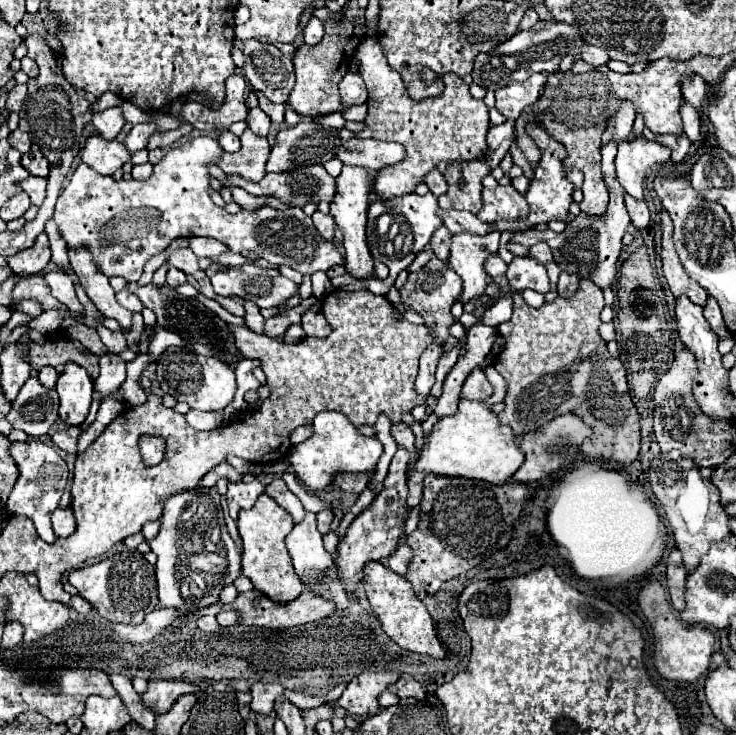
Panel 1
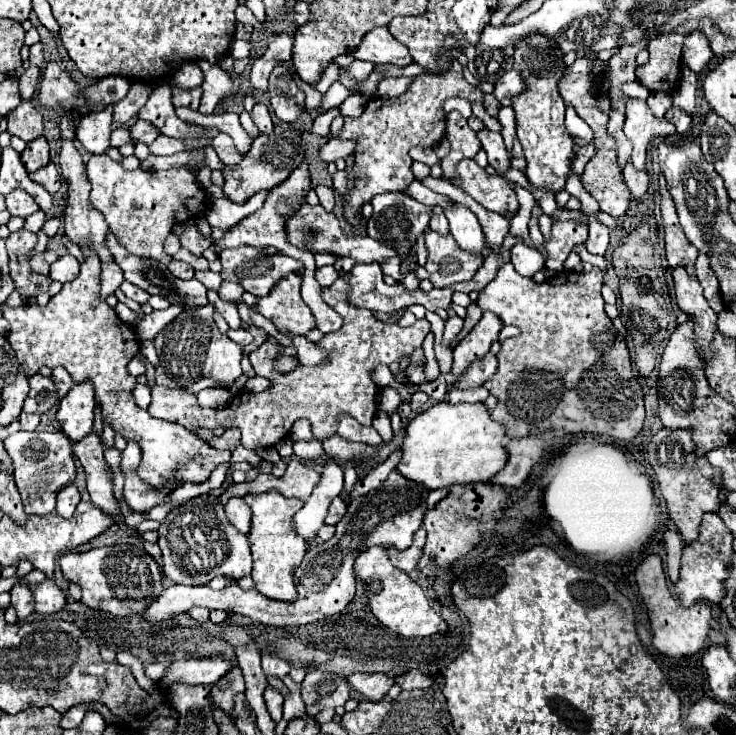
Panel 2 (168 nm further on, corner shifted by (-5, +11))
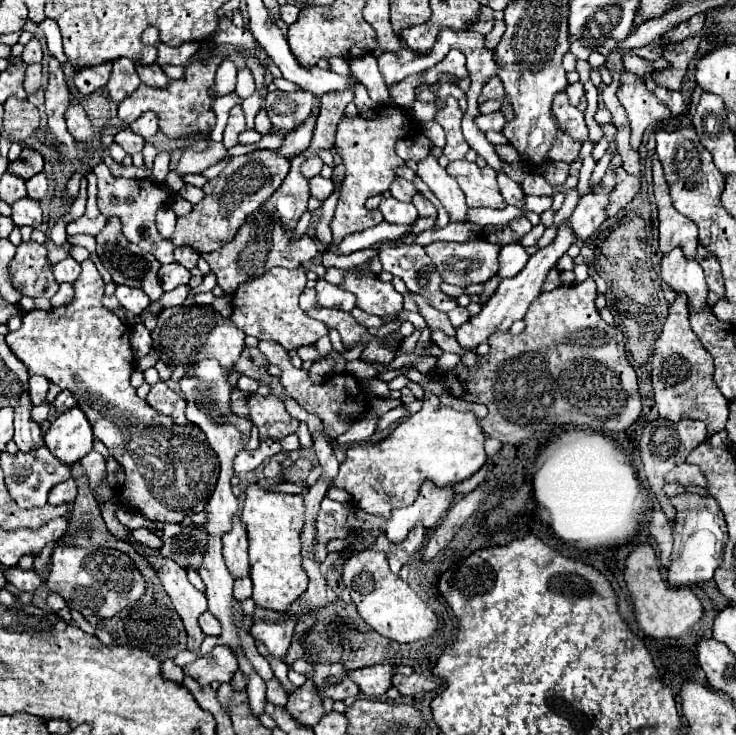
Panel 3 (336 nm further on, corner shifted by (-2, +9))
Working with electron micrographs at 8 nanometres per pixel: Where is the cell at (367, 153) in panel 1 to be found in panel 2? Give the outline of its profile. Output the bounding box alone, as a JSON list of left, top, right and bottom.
[319,137,355,163]

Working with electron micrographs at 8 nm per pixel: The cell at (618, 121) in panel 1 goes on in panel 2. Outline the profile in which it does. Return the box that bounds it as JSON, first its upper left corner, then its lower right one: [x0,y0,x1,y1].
[609,41,649,101]

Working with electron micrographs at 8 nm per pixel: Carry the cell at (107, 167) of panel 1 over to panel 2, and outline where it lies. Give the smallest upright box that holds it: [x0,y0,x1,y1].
[77,105,113,155]

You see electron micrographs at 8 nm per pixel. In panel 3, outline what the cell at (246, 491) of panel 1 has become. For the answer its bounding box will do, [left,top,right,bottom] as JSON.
[224,515,250,577]

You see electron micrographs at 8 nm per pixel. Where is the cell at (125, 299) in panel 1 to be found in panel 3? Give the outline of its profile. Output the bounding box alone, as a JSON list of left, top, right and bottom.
[114,285,150,315]

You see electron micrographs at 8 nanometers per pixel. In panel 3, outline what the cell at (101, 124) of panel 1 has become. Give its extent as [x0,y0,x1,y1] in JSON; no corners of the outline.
[118,57,220,137]

